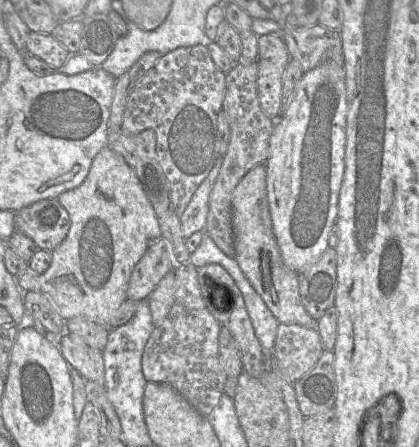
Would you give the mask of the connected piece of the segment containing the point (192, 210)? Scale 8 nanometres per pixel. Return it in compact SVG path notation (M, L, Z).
M224 157L217 158L208 176L200 184L185 211L180 216L182 235L185 240L197 231L205 231L209 210L209 195L219 174Z

